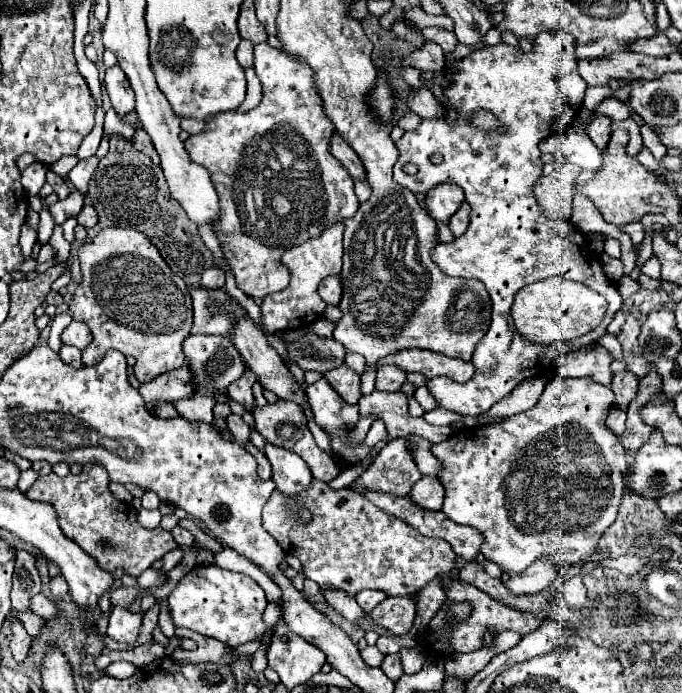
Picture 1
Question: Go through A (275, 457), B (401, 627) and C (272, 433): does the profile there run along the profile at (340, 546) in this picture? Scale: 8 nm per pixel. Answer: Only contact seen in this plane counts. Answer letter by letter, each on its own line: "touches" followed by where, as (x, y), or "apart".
A: touches (298, 494)
B: touches (400, 595)
C: touches (320, 480)

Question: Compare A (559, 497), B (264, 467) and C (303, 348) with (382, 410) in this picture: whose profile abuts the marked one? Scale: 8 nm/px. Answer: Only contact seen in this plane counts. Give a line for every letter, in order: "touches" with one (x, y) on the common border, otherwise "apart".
A: touches (443, 440)
B: apart
C: apart

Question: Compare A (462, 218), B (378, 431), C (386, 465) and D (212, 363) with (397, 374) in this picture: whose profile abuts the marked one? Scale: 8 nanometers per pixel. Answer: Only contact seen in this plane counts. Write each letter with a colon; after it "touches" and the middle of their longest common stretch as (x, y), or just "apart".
A: apart
B: apart
C: apart
D: apart

